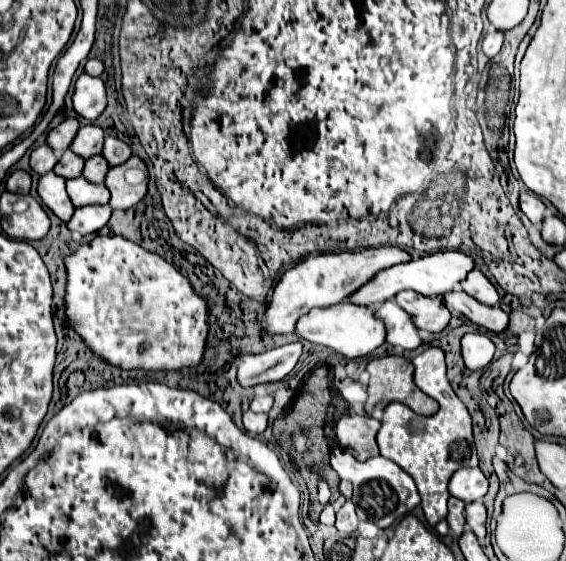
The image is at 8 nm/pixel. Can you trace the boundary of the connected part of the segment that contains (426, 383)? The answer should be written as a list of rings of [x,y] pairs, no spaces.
[[[428,347],[420,355],[412,359],[416,371],[414,371],[414,383],[438,401],[440,409],[432,417],[416,415],[412,409],[408,409],[402,403],[388,403],[384,409],[382,425],[376,435],[380,455],[400,465],[416,483],[418,493],[422,497],[422,509],[426,515],[426,521],[434,527],[438,521],[446,519],[446,501],[450,497],[448,493],[448,481],[454,471],[460,467],[474,467],[478,465],[476,447],[472,439],[472,419],[464,403],[458,399],[458,395],[452,391],[448,379],[446,379],[446,363],[444,363],[444,351],[440,347]]]

